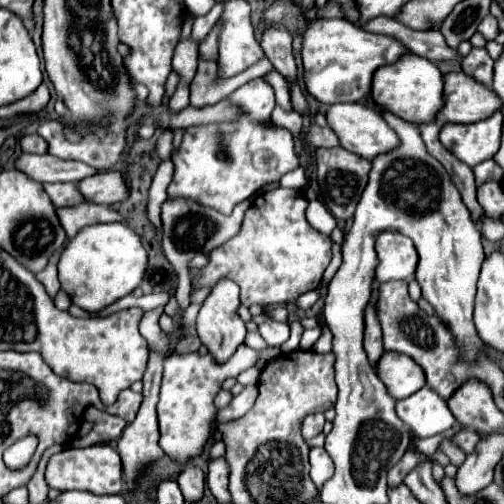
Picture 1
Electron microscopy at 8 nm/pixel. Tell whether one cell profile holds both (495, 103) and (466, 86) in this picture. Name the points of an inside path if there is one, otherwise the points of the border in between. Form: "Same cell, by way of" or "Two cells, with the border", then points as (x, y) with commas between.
Same cell, by way of (478, 103)

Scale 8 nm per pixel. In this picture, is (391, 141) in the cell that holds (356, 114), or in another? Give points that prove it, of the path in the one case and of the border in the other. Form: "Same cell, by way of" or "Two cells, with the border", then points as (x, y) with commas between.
Same cell, by way of (382, 130)

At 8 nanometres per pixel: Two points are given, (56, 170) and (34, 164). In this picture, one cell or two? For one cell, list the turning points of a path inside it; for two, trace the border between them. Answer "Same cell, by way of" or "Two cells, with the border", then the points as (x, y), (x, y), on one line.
Same cell, by way of (45, 169)

